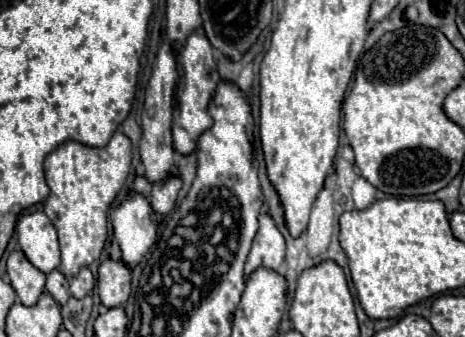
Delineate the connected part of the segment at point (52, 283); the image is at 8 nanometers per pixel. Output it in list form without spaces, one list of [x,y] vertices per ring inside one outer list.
[[[51,270],[47,274],[47,292],[51,292],[59,304],[65,304],[69,298],[69,280],[59,270]]]

